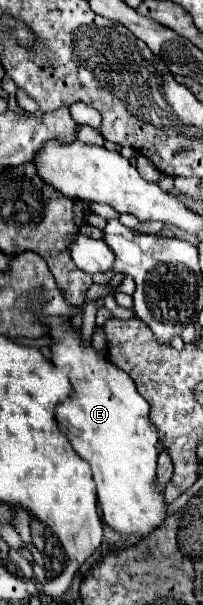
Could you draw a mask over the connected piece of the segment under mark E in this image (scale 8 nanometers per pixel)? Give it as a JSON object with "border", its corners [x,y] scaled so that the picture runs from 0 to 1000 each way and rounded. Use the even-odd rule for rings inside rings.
{"border":[[[202,524],[251,555],[251,595],[320,608],[350,631],[350,658],[281,668],[271,694],[369,747],[438,764],[478,800],[478,823],[507,860],[596,886],[704,883],[813,866],[823,830],[764,803],[773,711],[734,694],[734,668],[675,648],[626,615],[527,595],[448,569],[419,569],[399,545],[350,539],[350,526]]]}

